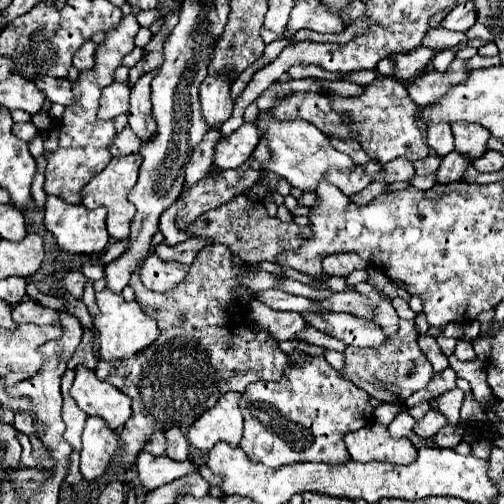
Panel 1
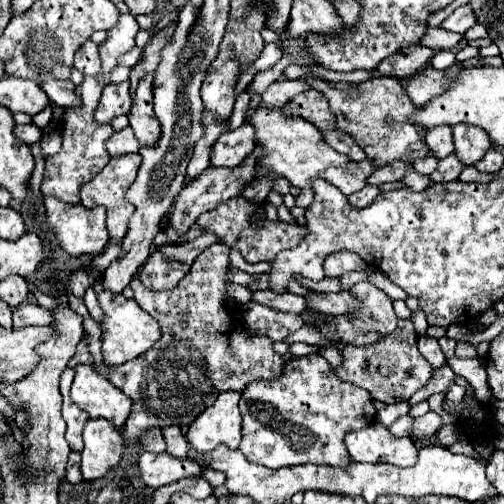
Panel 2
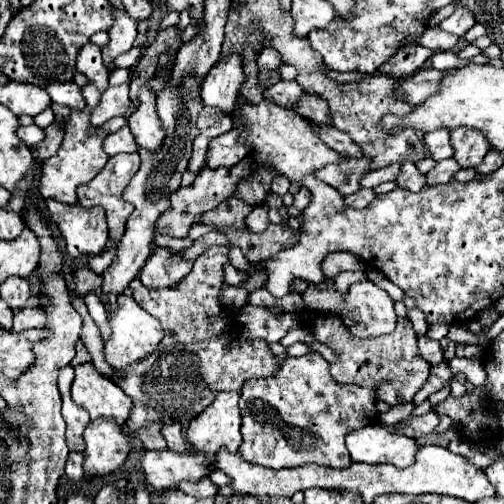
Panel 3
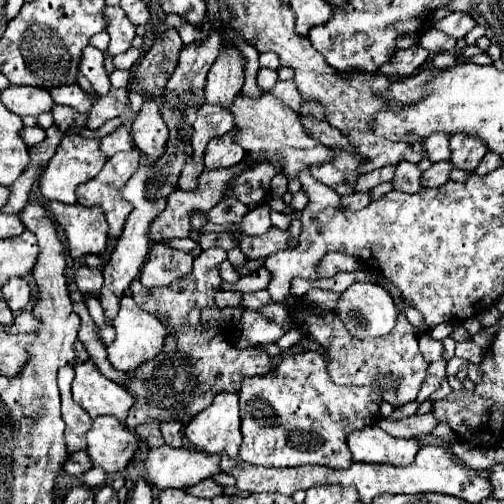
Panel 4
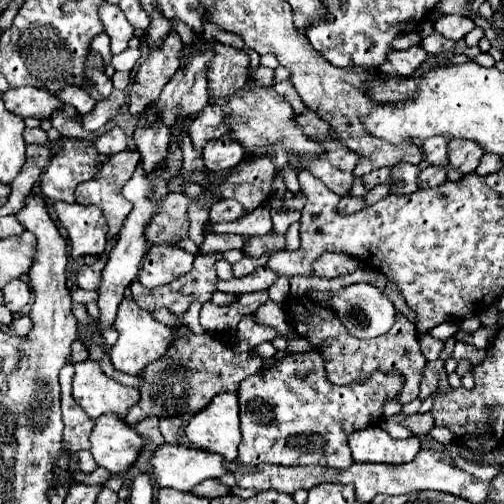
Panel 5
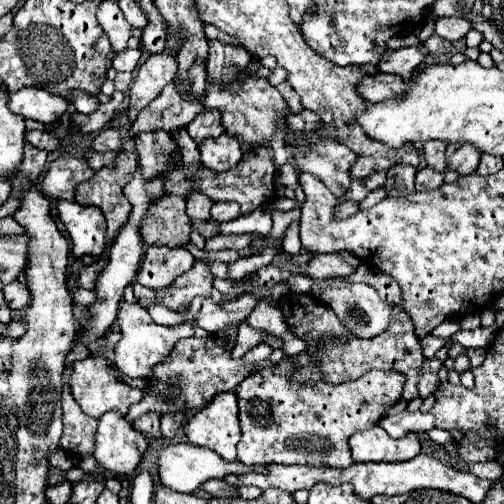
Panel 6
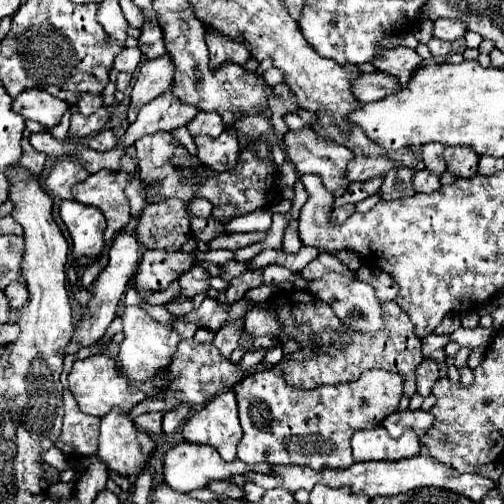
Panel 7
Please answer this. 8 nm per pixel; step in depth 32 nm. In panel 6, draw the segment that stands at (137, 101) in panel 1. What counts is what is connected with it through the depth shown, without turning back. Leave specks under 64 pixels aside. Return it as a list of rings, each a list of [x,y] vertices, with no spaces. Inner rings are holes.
[[[164,130],[156,132],[144,132],[136,138],[136,154],[138,154],[138,166],[142,170],[144,180],[162,178],[164,180],[164,194],[174,196],[186,196],[192,190],[200,190],[206,194],[212,202],[238,202],[242,214],[250,214],[252,210],[274,202],[274,184],[276,184],[276,164],[270,160],[268,148],[250,148],[244,152],[240,164],[226,172],[212,172],[210,168],[204,168],[202,164],[192,164],[190,168],[184,166],[180,148],[172,140],[172,136]]]

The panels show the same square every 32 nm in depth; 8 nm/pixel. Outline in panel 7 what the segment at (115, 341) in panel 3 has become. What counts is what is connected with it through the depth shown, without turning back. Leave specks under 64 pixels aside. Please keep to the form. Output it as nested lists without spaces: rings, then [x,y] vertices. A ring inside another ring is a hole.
[[[124,306],[124,328],[126,328],[126,338],[120,344],[120,354],[118,354],[118,364],[122,368],[122,372],[130,378],[130,380],[138,380],[138,382],[148,382],[154,376],[158,376],[162,370],[166,370],[172,362],[172,356],[176,354],[178,342],[188,340],[194,336],[194,330],[198,326],[198,322],[194,320],[196,310],[176,318],[174,322],[166,322],[160,324],[156,322],[144,308],[140,306]]]

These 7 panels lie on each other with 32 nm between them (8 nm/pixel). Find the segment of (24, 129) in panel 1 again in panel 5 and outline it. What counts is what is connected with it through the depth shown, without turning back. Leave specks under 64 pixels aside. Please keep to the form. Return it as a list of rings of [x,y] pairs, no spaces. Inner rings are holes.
[[[26,128],[24,130],[26,144],[38,144],[38,146],[50,146],[48,134],[42,128]]]

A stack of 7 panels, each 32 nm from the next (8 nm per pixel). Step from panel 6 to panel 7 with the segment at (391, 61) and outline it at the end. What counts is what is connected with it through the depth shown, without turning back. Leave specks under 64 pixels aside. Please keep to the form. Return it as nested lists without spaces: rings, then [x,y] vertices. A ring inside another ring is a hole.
[[[398,46],[398,48],[384,48],[384,52],[380,52],[380,60],[376,60],[376,64],[372,64],[376,70],[380,72],[388,72],[390,76],[396,76],[400,80],[400,84],[408,84],[412,72],[418,68],[418,64],[422,62],[422,58],[418,56],[416,50],[406,48],[406,46]]]

